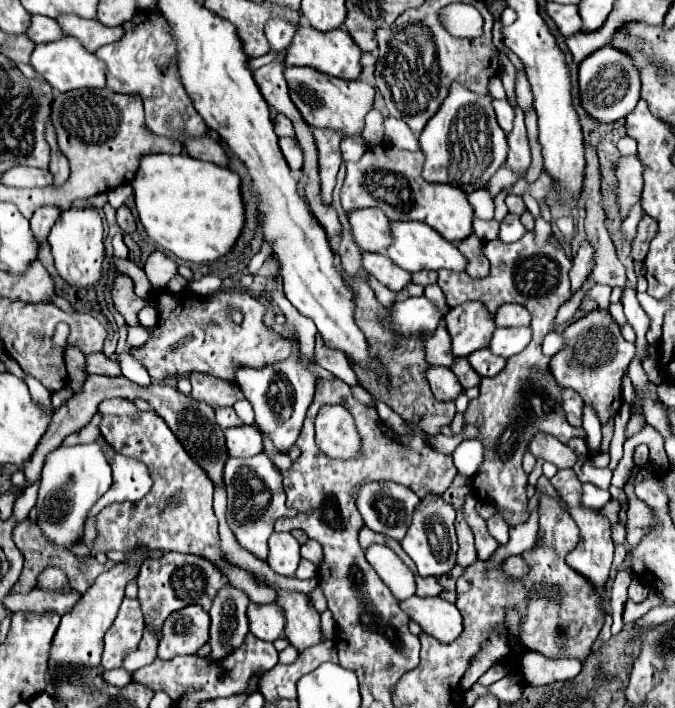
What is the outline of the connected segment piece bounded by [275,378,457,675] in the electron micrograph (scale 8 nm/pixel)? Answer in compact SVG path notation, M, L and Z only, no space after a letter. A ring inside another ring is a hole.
M338 378L319 379L311 403L311 421L305 421L301 439L297 439L301 455L283 471L287 507L299 513L295 517L277 519L275 531L303 529L311 539L317 539L323 545L323 563L330 574L319 574L319 580L337 623L335 645L339 665L361 675L407 673L415 669L419 665L419 639L409 633L409 617L399 609L399 601L367 563L365 553L357 543L357 535L363 527L363 519L355 507L357 489L367 481L395 481L407 485L423 499L429 491L437 495L443 493L457 473L451 455L435 451L425 439L425 431L417 425L407 423L407 426L413 430L413 437L391 437L391 429L381 421L377 409L355 400L349 385ZM340 403L351 411L363 437L363 457L353 461L329 459L315 445L313 421L317 411L321 405Z

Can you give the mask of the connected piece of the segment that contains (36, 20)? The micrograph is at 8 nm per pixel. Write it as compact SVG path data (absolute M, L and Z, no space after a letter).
M31 15L31 23L29 23L25 35L33 43L49 43L53 39L61 39L63 31L59 29L59 25L57 25L55 19L43 17L43 15Z

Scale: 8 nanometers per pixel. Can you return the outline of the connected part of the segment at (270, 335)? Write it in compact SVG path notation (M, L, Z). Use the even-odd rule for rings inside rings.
M117 275L115 287L113 287L113 301L117 311L125 317L129 325L139 325L137 311L153 303L159 311L159 323L155 327L155 335L141 347L131 349L133 355L147 367L149 375L153 379L165 379L167 375L189 375L193 371L209 373L219 379L233 381L233 371L239 365L249 367L263 367L265 363L275 363L285 359L287 355L297 353L297 347L273 333L273 329L263 325L263 313L265 307L259 299L253 299L247 293L239 291L219 291L209 301L193 301L193 299L181 299L171 305L171 297L195 297L189 289L183 289L181 293L173 295L169 291L159 291L151 295L151 299L143 301L135 297L133 293L133 281L127 275ZM237 309L243 313L243 323L237 325L229 319L229 311ZM209 323L215 323L213 327ZM237 361L237 363L235 363Z

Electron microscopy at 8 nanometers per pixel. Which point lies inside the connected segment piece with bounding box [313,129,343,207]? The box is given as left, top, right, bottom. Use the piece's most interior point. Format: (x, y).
(327, 142)

